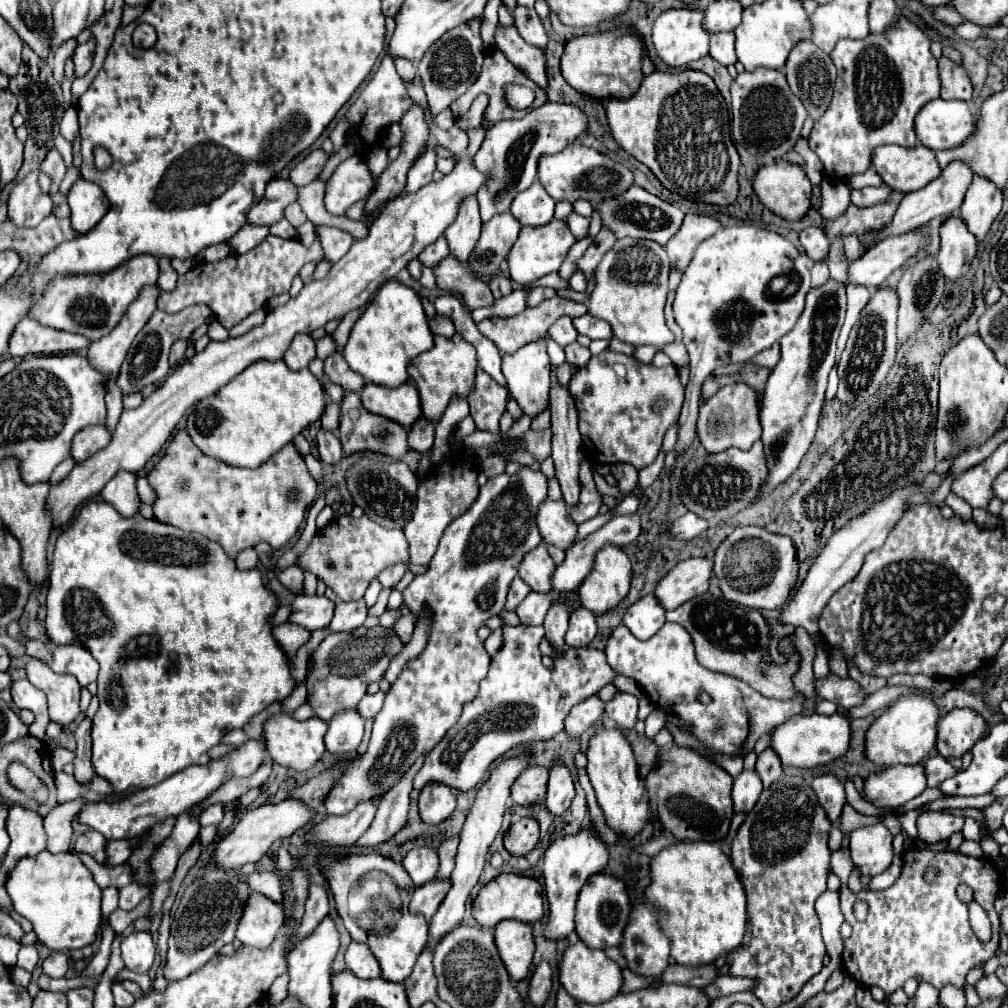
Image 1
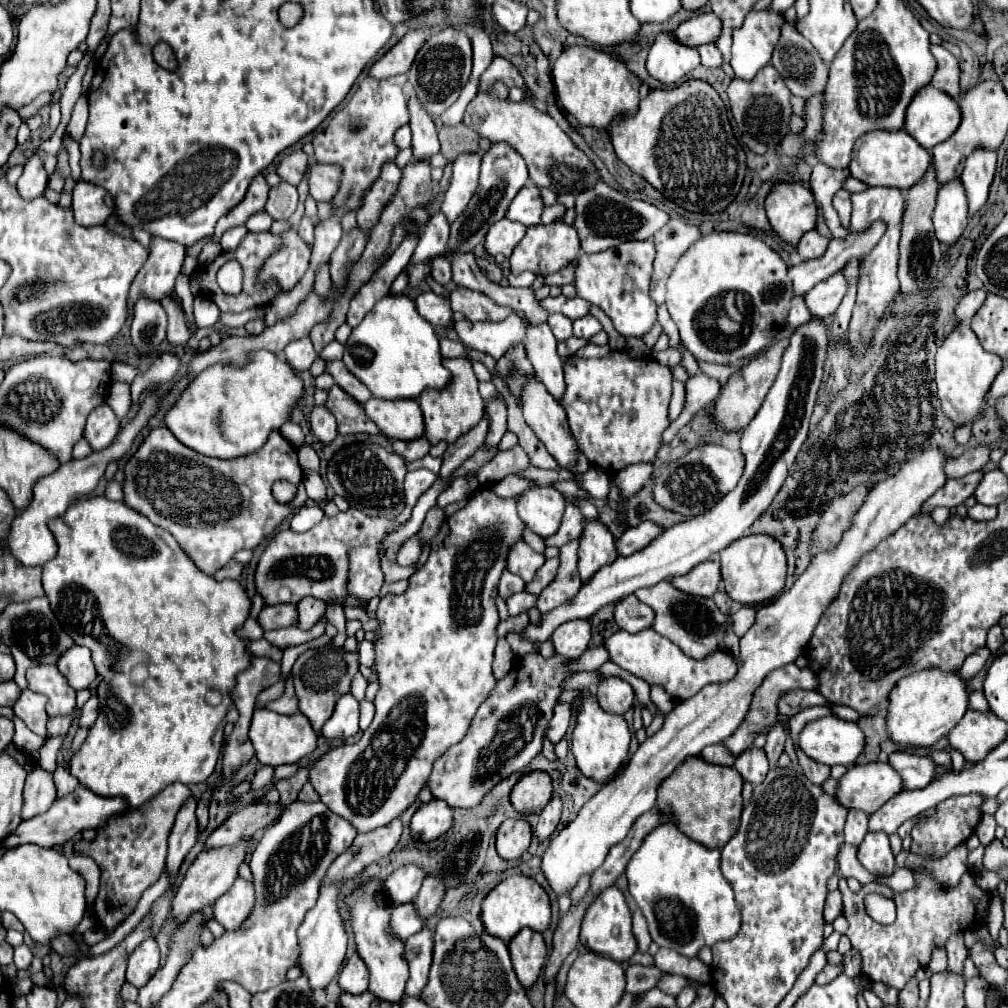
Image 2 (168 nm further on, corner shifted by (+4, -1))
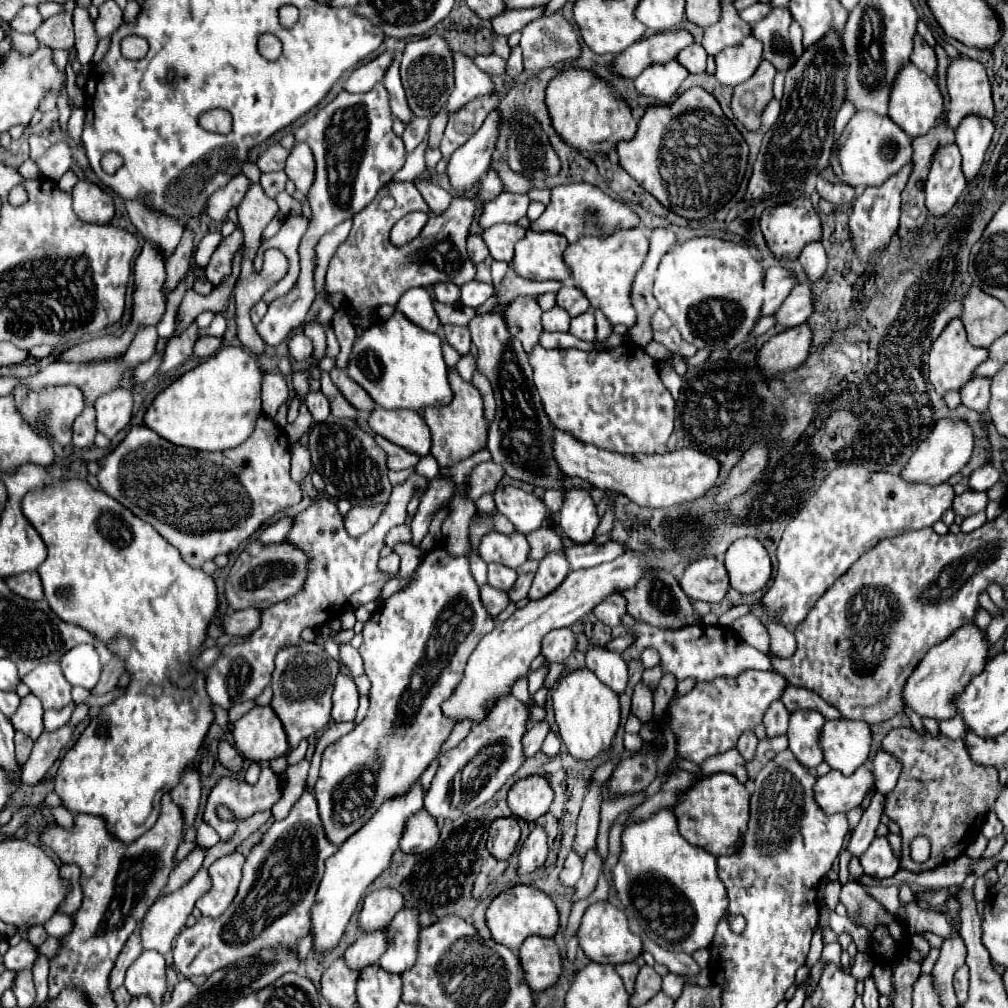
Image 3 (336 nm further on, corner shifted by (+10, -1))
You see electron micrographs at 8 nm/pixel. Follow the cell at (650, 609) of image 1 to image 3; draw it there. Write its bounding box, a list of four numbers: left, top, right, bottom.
[593,594,627,628]

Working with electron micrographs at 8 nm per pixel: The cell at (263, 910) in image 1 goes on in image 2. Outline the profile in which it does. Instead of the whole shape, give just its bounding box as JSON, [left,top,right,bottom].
[213,876,255,930]

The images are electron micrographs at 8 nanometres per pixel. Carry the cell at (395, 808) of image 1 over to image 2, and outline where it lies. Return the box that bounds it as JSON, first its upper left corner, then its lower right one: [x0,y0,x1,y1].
[323,818,403,884]

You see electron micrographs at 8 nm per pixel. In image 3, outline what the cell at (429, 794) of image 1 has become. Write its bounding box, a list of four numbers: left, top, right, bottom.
[401,808,439,852]

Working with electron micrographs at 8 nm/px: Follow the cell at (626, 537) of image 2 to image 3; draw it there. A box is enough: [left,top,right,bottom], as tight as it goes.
[565,540,627,570]

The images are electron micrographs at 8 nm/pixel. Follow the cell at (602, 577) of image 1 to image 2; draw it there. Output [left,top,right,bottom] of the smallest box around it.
[579,520,615,580]

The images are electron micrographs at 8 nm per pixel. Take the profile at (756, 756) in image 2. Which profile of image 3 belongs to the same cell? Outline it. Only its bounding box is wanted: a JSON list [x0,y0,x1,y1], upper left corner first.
[737,732,759,762]

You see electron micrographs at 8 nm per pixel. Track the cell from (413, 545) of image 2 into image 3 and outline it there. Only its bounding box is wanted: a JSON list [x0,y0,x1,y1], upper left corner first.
[379,552,399,574]

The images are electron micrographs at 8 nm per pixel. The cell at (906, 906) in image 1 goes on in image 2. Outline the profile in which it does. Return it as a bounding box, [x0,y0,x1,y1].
[839,872,989,990]

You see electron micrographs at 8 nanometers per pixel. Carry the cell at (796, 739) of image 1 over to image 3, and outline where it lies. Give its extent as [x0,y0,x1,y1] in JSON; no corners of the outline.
[819,720,871,774]

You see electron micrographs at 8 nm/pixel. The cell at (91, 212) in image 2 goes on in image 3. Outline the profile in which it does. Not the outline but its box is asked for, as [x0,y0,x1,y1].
[73,180,115,224]

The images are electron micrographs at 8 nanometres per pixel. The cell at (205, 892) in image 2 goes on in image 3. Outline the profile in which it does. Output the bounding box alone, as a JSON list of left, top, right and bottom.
[141,868,209,954]

